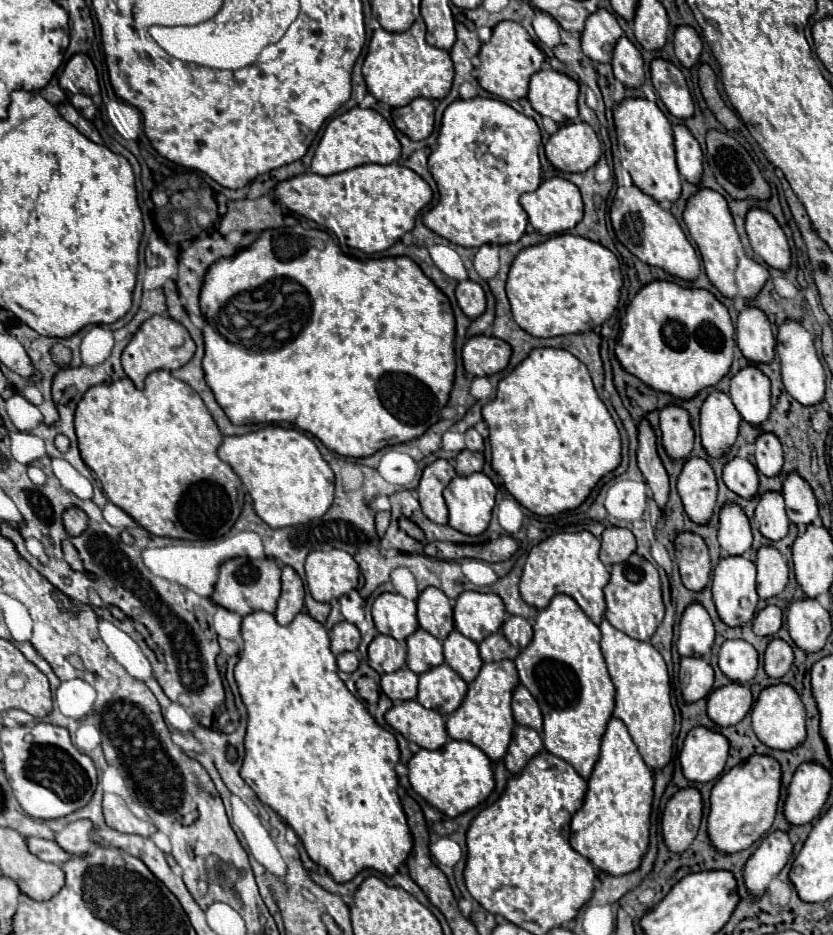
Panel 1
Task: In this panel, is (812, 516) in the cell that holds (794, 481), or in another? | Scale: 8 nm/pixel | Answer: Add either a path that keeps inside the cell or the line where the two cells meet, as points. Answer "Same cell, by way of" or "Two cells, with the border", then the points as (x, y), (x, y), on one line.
Same cell, by way of (798, 499)

